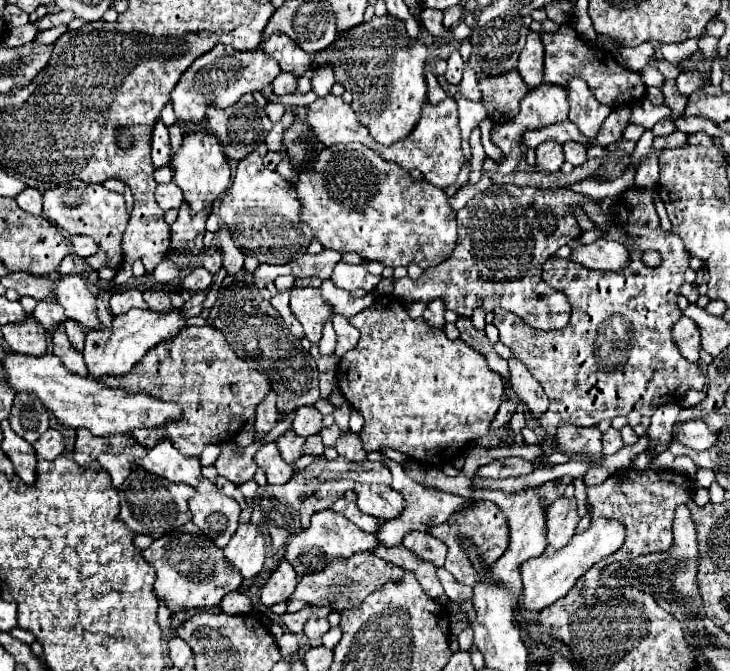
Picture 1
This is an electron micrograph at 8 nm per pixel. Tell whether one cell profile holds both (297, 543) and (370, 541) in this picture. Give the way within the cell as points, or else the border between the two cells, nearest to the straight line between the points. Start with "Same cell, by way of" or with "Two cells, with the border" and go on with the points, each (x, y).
Same cell, by way of (333, 538)

